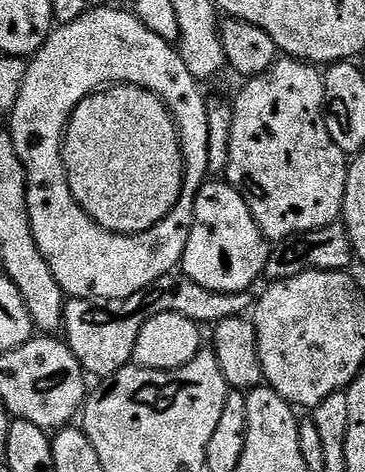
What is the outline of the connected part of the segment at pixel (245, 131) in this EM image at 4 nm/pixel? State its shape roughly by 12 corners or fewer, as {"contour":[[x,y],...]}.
{"contour":[[322,70],[232,102],[228,184],[270,243],[334,224],[349,161]]}

